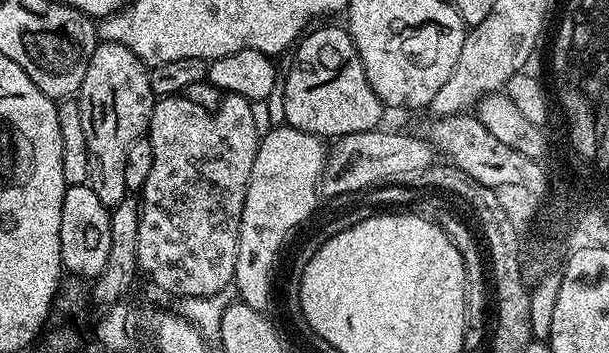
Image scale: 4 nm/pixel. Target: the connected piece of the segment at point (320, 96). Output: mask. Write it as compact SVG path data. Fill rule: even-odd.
M325 25L322 29L316 29L306 32L300 38L299 44L292 54L292 56L294 55L293 66L290 67L289 74L286 77L284 74L283 77L285 98L280 98L279 104L285 112L285 124L304 133L314 133L322 139L336 139L343 135L378 128L382 124L383 106L375 95L375 91L371 91L371 87L367 83L363 63L359 59L355 43L349 37L348 28L341 26L340 29L337 25Z

